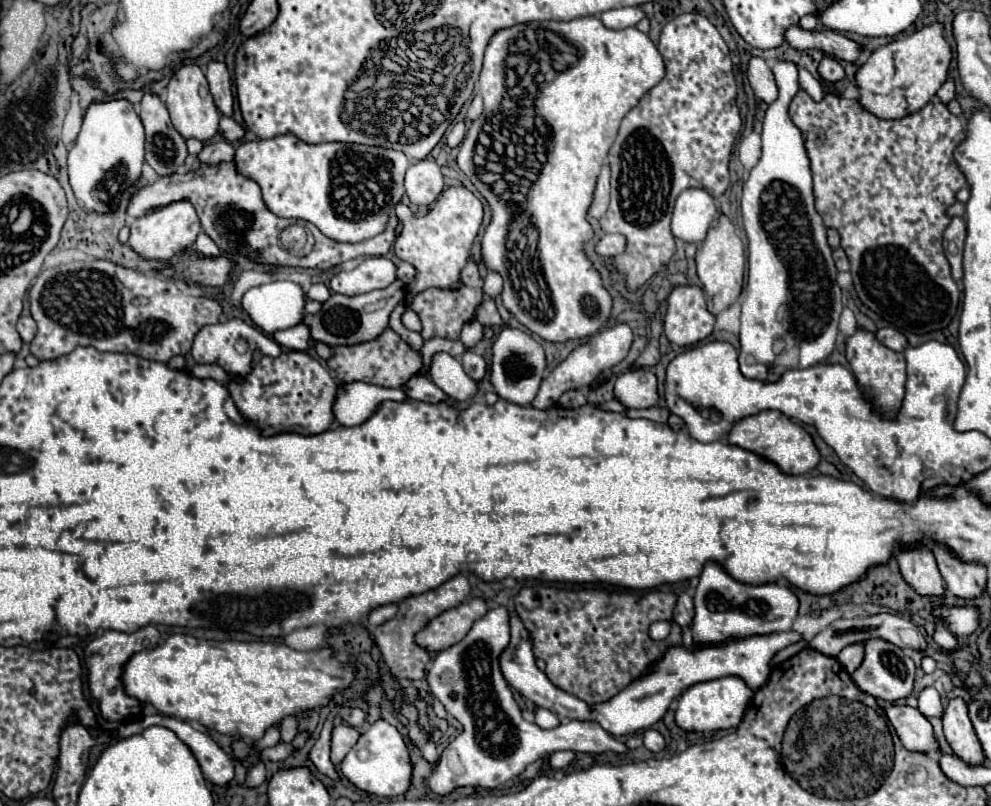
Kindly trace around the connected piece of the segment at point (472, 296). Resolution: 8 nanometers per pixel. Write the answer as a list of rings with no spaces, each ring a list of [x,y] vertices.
[[[469,261],[465,265],[465,269],[461,271],[461,281],[463,281],[461,289],[455,289],[455,291],[451,291],[451,289],[427,289],[427,291],[421,291],[413,299],[411,309],[419,315],[419,319],[423,323],[423,331],[421,331],[423,339],[431,339],[431,337],[459,339],[461,327],[473,319],[475,309],[481,303],[481,295],[483,295],[483,291],[481,291],[483,279],[481,279],[479,269],[473,261]]]

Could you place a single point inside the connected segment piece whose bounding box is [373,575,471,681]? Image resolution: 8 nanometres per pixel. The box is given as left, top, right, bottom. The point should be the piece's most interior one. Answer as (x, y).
(396, 638)

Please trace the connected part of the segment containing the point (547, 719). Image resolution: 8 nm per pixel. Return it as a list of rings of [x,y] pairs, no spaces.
[[[537,707],[535,709],[535,723],[541,727],[541,729],[553,729],[559,725],[559,717],[549,711],[549,709],[543,709],[543,707]]]

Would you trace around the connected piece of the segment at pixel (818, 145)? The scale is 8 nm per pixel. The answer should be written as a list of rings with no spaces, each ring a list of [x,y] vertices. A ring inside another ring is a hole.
[[[799,91],[791,105],[789,105],[789,117],[793,119],[793,123],[801,129],[803,139],[805,139],[805,147],[811,159],[811,169],[813,169],[813,193],[815,193],[815,201],[817,201],[817,213],[823,217],[823,223],[827,227],[833,227],[839,231],[841,235],[841,247],[845,249],[849,261],[851,261],[851,275],[853,275],[853,285],[855,291],[859,295],[859,299],[873,309],[875,313],[879,313],[885,321],[891,321],[893,327],[897,327],[899,331],[909,331],[909,333],[929,333],[935,329],[943,329],[949,325],[949,321],[953,319],[953,315],[957,313],[959,307],[959,289],[957,283],[951,277],[951,267],[945,259],[945,251],[943,251],[943,231],[949,225],[949,217],[945,215],[947,207],[955,203],[955,193],[965,185],[965,175],[959,171],[955,159],[953,159],[953,151],[955,147],[965,139],[965,127],[959,121],[959,117],[951,115],[949,109],[945,107],[945,103],[941,103],[939,99],[933,99],[931,103],[927,103],[921,111],[907,115],[905,119],[895,119],[895,121],[885,121],[875,117],[873,113],[865,111],[857,99],[841,99],[837,95],[825,95],[825,99],[821,103],[815,103],[805,91]]]

